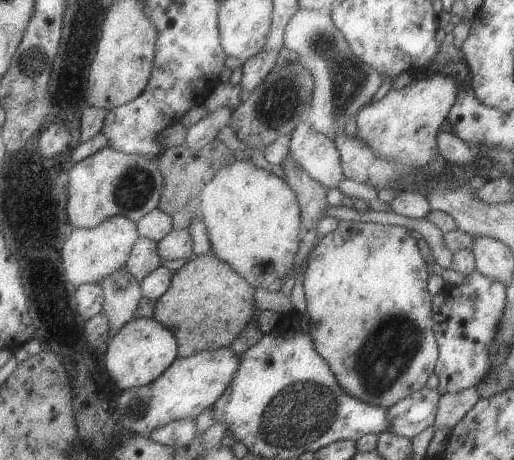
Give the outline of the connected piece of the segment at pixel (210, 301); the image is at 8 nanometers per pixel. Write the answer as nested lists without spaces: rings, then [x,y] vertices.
[[[208,253],[199,255],[176,272],[173,288],[157,301],[155,317],[179,337],[179,357],[189,358],[204,349],[230,348],[256,319],[258,309],[256,286],[216,253]]]

